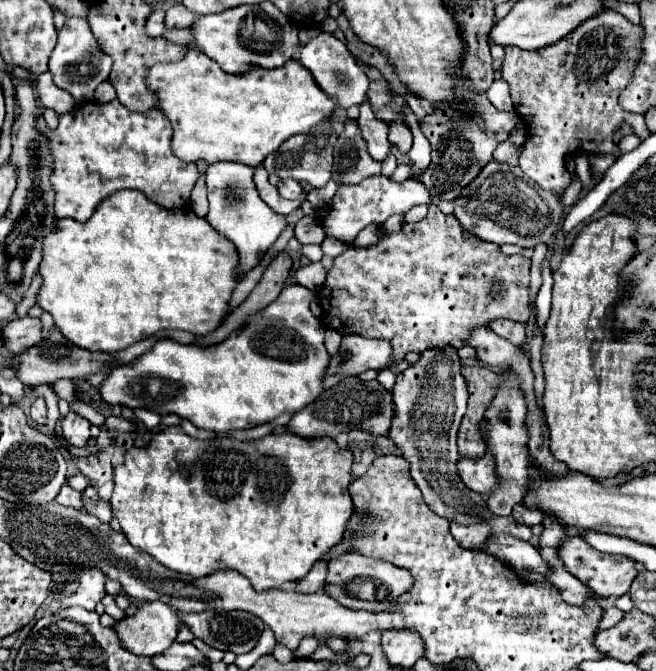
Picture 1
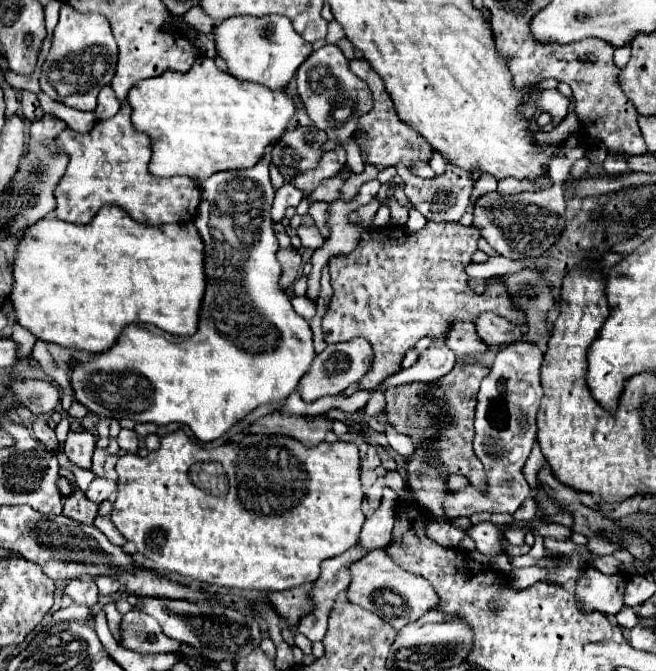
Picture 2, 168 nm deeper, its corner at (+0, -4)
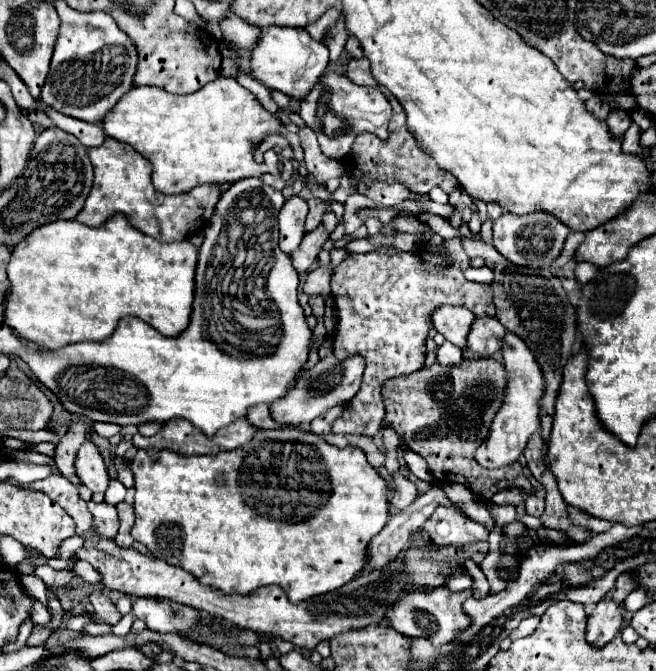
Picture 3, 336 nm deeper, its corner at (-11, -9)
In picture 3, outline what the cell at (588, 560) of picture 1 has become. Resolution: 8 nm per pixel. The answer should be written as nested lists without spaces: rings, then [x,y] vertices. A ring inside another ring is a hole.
[[[612,598],[600,600],[592,614],[588,616],[586,640],[596,648],[604,648],[620,632],[620,608]]]

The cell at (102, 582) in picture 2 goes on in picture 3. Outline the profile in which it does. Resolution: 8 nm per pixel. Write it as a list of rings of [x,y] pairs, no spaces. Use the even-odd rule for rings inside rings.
[[[78,560],[78,562],[76,562],[76,566],[74,566],[74,574],[80,576],[82,580],[86,580],[86,582],[92,582],[92,584],[94,584],[94,582],[96,582],[96,584],[100,582],[100,578],[98,578],[100,574],[98,574],[88,562],[84,562],[84,560]]]

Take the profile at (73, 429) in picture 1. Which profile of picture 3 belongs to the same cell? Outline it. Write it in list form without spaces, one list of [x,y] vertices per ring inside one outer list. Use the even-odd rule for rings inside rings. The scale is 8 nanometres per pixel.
[[[84,442],[80,446],[76,456],[76,474],[82,480],[82,484],[88,486],[92,492],[106,492],[110,476],[96,444]]]

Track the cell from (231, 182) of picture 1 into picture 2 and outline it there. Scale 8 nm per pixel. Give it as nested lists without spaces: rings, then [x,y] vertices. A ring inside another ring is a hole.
[[[265,155],[255,167],[241,171],[221,171],[201,183],[201,203],[195,227],[205,243],[207,291],[201,309],[199,331],[191,336],[169,335],[148,323],[133,323],[109,351],[87,363],[73,363],[73,393],[91,413],[113,419],[133,419],[137,423],[185,423],[201,441],[223,437],[233,425],[249,415],[257,405],[281,403],[309,371],[315,349],[309,323],[293,311],[289,297],[279,287],[281,265],[275,259],[279,249],[269,215],[273,187],[269,181],[271,157]]]

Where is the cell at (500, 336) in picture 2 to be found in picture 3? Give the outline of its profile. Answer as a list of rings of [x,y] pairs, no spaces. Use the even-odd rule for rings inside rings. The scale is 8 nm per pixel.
[[[476,318],[472,322],[472,328],[466,340],[466,348],[484,358],[490,358],[494,352],[500,350],[504,332],[506,328],[496,318]]]

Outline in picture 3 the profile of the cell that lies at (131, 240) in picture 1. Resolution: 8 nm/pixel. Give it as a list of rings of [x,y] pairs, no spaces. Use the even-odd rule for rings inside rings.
[[[114,214],[98,228],[84,226],[76,220],[56,220],[32,230],[20,244],[12,248],[6,268],[10,280],[10,296],[4,302],[4,324],[40,348],[58,350],[62,346],[108,338],[118,320],[124,316],[138,316],[152,324],[164,336],[178,336],[186,330],[194,298],[198,250],[182,242],[158,242],[138,228],[134,228],[124,214]]]

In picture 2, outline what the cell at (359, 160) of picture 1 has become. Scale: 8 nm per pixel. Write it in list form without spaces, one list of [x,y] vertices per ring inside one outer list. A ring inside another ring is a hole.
[[[345,165],[339,173],[335,173],[333,177],[329,177],[329,179],[325,179],[325,181],[321,181],[321,185],[307,197],[309,203],[313,203],[313,201],[327,201],[327,203],[337,201],[337,199],[341,197],[341,187],[343,187],[343,183],[345,183],[351,175],[355,175],[355,173],[351,171],[349,165]]]

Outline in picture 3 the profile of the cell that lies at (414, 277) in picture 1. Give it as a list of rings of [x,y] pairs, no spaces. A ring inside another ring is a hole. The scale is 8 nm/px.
[[[452,238],[444,242],[444,248],[448,256],[438,256],[422,250],[414,252],[398,252],[394,248],[382,248],[368,254],[348,254],[348,258],[334,270],[332,274],[332,296],[338,302],[336,306],[336,334],[334,334],[334,356],[338,360],[346,360],[348,356],[360,354],[366,360],[366,370],[362,378],[360,392],[346,402],[346,410],[334,420],[332,432],[334,434],[364,434],[374,436],[382,428],[384,418],[384,402],[380,394],[380,386],[384,380],[412,374],[424,367],[426,358],[426,336],[428,336],[428,322],[426,316],[432,314],[438,306],[452,304],[452,306],[466,306],[472,310],[476,318],[482,316],[494,316],[496,308],[493,304],[493,293],[491,286],[470,282],[464,278],[464,270],[470,266],[468,256],[462,248],[462,238]]]

